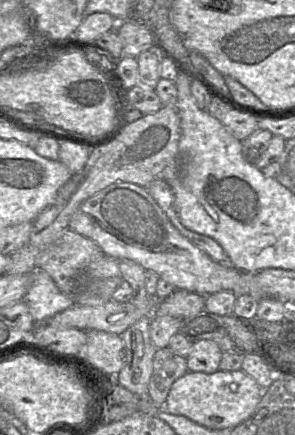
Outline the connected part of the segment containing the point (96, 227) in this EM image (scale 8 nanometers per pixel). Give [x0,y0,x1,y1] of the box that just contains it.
[69,182,269,300]

